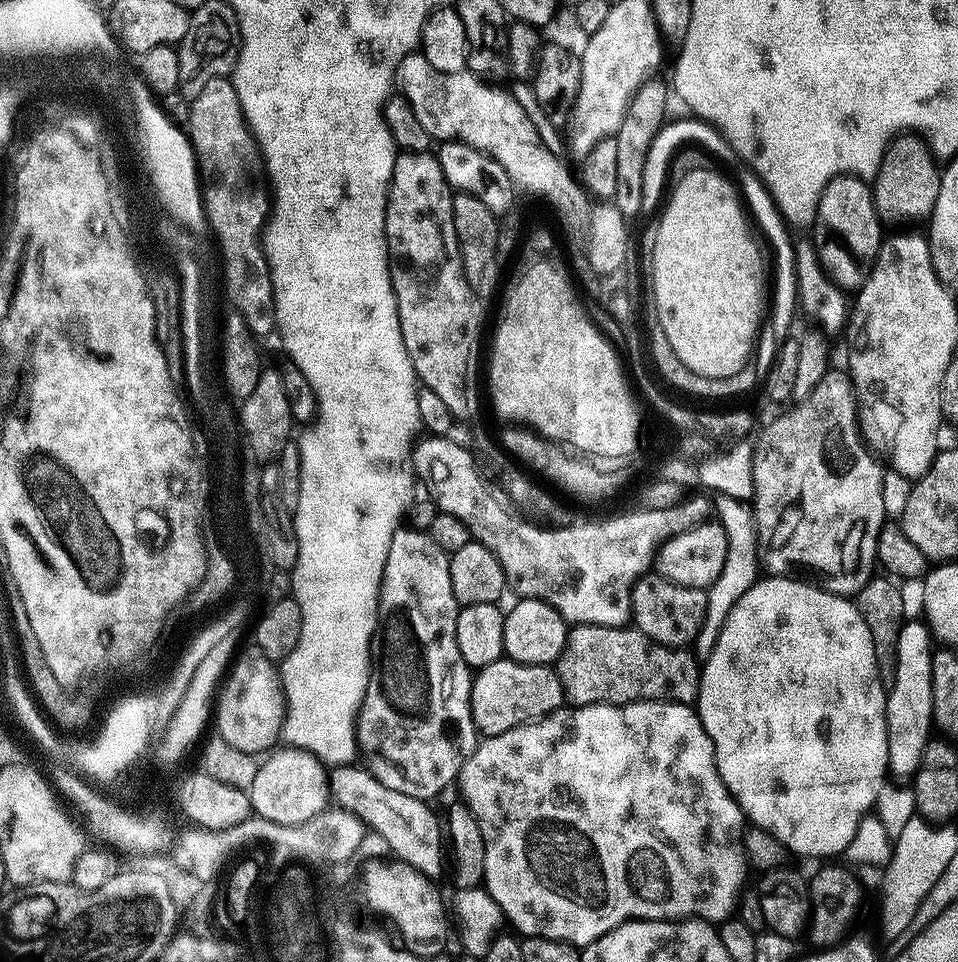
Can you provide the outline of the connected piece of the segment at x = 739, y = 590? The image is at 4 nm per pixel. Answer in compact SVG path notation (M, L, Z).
M717 495L714 500L714 512L726 534L726 562L722 566L722 574L718 574L718 578L707 589L706 622L702 622L702 630L694 641L694 651L700 658L708 657L714 650L725 618L730 614L734 602L738 602L738 598L742 598L742 594L746 594L746 590L750 590L750 586L756 583L756 567L759 569L762 564L758 555L756 518L753 509L743 500Z

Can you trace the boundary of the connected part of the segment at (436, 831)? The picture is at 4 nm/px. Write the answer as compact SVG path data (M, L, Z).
M336 766L331 769L331 773L336 776L336 780L330 776L328 778L328 790L336 788L336 795L331 799L337 809L356 815L360 812L357 819L364 824L367 820L372 820L373 833L378 834L384 839L384 844L393 852L395 859L401 864L408 864L414 870L418 870L423 876L436 878L440 871L446 868L446 844L442 839L442 820L432 813L433 805L426 800L410 798L410 794L398 794L398 790L390 790L374 778L367 767L359 766Z

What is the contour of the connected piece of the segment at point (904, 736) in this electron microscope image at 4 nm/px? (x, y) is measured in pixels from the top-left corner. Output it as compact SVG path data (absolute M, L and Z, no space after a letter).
M905 619L898 634L896 647L896 673L894 682L887 689L886 695L886 742L888 743L888 772L896 776L911 777L922 764L922 754L926 750L930 737L934 731L934 717L932 714L932 654L934 651L934 637L923 619Z

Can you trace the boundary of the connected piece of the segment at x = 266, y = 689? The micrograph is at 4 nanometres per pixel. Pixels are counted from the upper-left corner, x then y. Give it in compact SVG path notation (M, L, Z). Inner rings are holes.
M249 646L231 665L226 679L218 692L214 704L215 731L230 746L238 746L238 750L246 750L253 754L267 753L272 743L281 739L284 730L284 687L280 684L280 673L277 665L262 654L262 650Z

